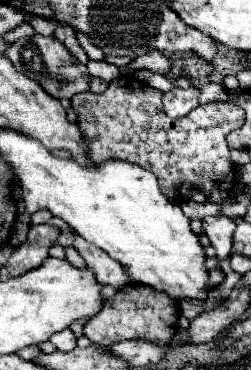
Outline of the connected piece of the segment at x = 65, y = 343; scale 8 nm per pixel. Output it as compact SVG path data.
M67 328L67 330L63 330L63 332L57 332L57 334L53 334L51 336L51 342L57 346L57 350L61 350L61 352L69 352L69 350L73 350L77 344L77 336Z

